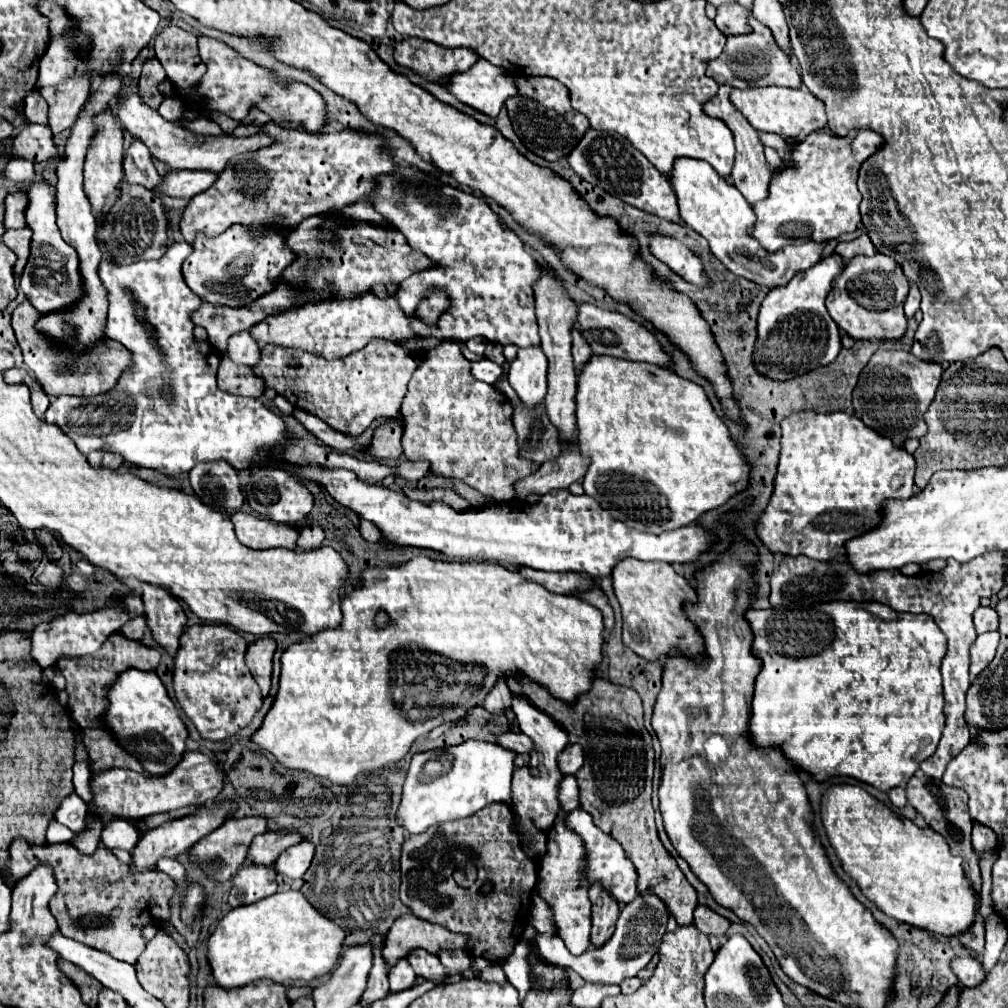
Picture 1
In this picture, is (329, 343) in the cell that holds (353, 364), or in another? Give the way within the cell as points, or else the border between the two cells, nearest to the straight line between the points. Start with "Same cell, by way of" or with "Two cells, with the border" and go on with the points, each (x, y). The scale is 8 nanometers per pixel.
Two cells, with the border (290, 348), (301, 349), (312, 353), (312, 355), (323, 357), (326, 361), (333, 361), (343, 359), (356, 351), (360, 351), (371, 340), (385, 340)

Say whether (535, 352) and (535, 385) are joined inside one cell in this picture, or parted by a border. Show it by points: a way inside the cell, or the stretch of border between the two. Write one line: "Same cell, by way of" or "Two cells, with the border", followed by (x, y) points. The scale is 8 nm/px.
Same cell, by way of (525, 384)

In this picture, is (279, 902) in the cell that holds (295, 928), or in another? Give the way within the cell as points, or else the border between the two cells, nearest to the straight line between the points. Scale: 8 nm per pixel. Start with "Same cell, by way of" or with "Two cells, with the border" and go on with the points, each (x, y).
Same cell, by way of (301, 923)

